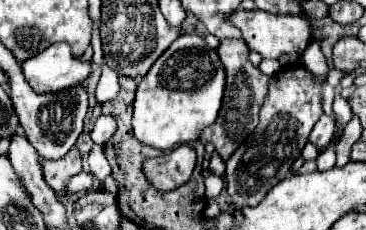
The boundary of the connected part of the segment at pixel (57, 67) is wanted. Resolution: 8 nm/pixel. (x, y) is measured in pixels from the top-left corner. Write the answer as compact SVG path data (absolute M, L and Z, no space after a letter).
M65 42L51 44L47 50L27 58L21 66L25 80L39 94L67 90L85 82L91 74L91 64L77 60Z

